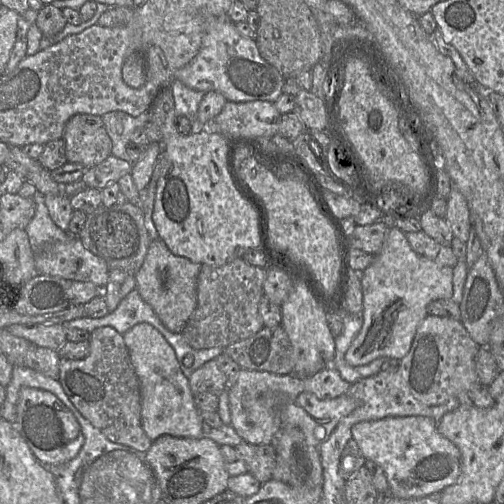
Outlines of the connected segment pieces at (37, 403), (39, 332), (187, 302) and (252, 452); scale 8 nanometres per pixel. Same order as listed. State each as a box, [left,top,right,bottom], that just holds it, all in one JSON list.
[[13,387,84,463],[6,324,66,350],[135,238,201,333],[235,441,277,484]]

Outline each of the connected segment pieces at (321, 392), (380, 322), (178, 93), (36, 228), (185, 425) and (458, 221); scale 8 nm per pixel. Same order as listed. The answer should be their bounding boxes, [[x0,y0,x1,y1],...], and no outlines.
[[305,365,351,400],[345,226,453,366],[171,79,207,133],[25,192,70,252],[123,323,203,440],[444,183,471,243]]

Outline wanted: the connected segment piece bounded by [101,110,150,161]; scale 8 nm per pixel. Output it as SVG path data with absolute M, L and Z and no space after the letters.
M116 110L101 116L107 133L112 141L111 154L126 161L130 161L126 151L127 144L131 141L131 135L138 127L143 127L150 121L150 113L143 112L138 116Z

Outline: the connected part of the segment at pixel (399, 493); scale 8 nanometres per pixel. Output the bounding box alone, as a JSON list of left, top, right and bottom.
[351,416,461,498]

